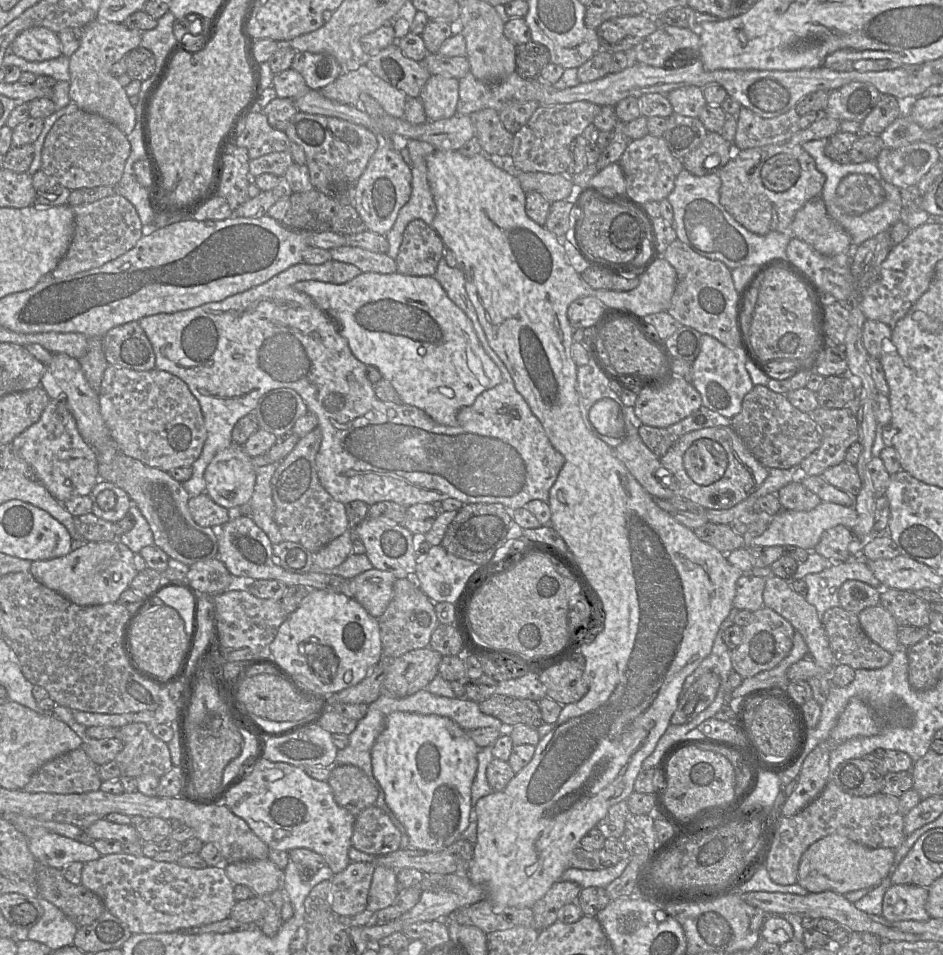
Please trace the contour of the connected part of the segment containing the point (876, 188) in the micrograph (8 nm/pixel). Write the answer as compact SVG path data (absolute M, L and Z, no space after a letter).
M849 174L836 189L836 204L846 214L859 216L885 200L880 182L869 174Z

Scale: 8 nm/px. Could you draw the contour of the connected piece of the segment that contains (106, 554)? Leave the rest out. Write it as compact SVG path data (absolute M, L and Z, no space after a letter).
M118 540L87 542L69 554L49 560L32 561L29 572L49 589L80 606L102 605L119 601L123 591L137 575L134 552Z

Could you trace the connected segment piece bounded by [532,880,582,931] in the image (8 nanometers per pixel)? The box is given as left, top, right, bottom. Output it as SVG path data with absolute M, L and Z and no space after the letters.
M559 880L532 906L535 929L543 931L557 921L560 909L577 902L582 888L575 882Z

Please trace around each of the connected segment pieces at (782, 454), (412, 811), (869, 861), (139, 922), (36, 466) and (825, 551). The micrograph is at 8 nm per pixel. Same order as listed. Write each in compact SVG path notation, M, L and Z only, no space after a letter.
M754 385L751 391L745 395L741 411L731 419L731 427L753 456L767 469L798 467L803 459L821 445L821 431L811 414L795 408L786 395L773 392L764 385Z
M393 712L388 716L385 728L376 739L371 750L372 770L384 791L387 806L405 827L411 848L424 851L439 851L461 839L462 833L467 829L471 821L471 787L478 768L477 755L479 749L477 744L468 736L467 731L448 717L410 712Z
M828 835L811 844L801 856L797 884L809 893L833 891L841 895L873 888L889 878L894 858L893 849L869 848L841 835Z
M125 853L101 855L84 863L81 884L96 894L132 934L186 931L218 922L230 916L236 903L234 884L223 866L195 869Z
M50 399L40 419L19 434L12 444L34 470L35 479L42 483L61 503L76 496L90 495L98 481L97 455L80 435L75 418L64 402Z
M838 525L821 535L813 551L831 563L841 563L860 558L863 543L855 538L850 529Z

